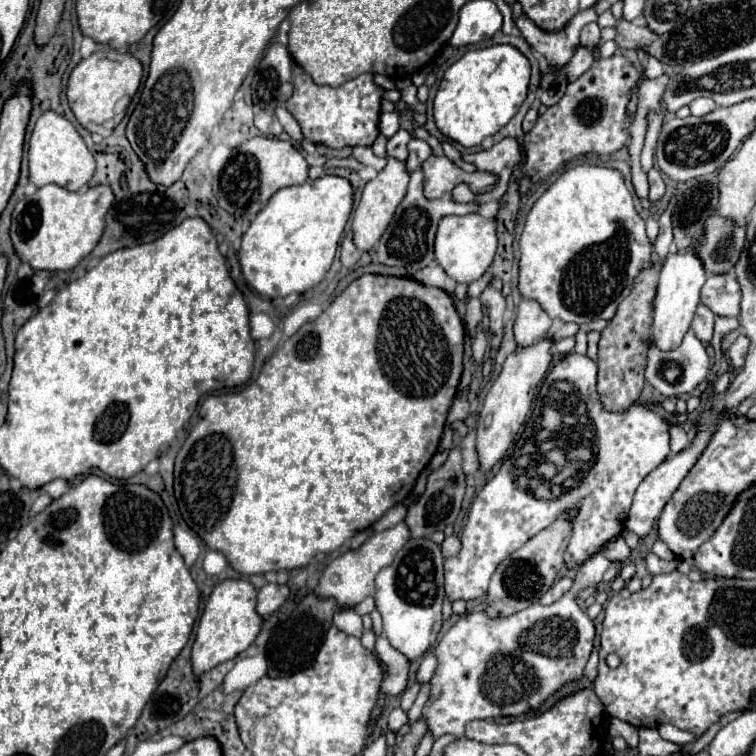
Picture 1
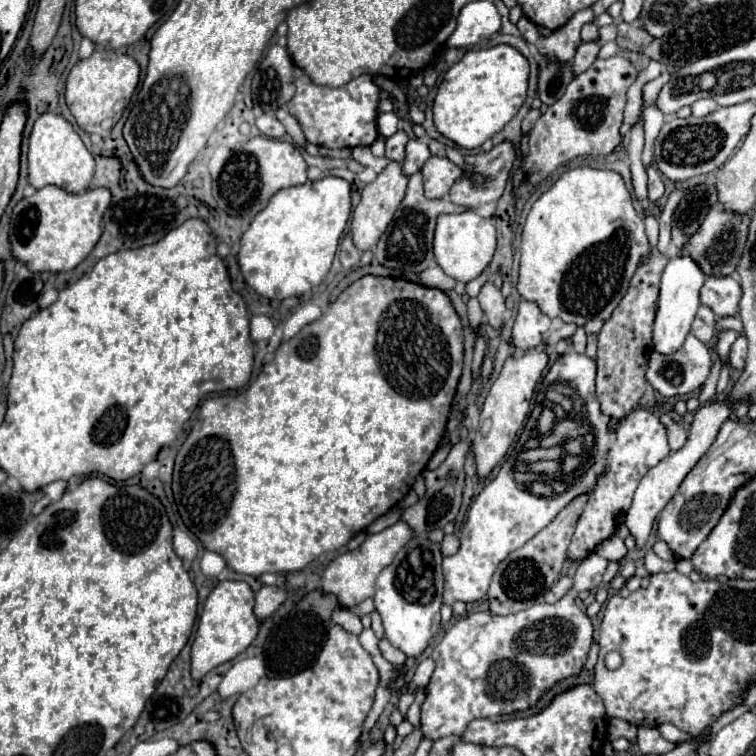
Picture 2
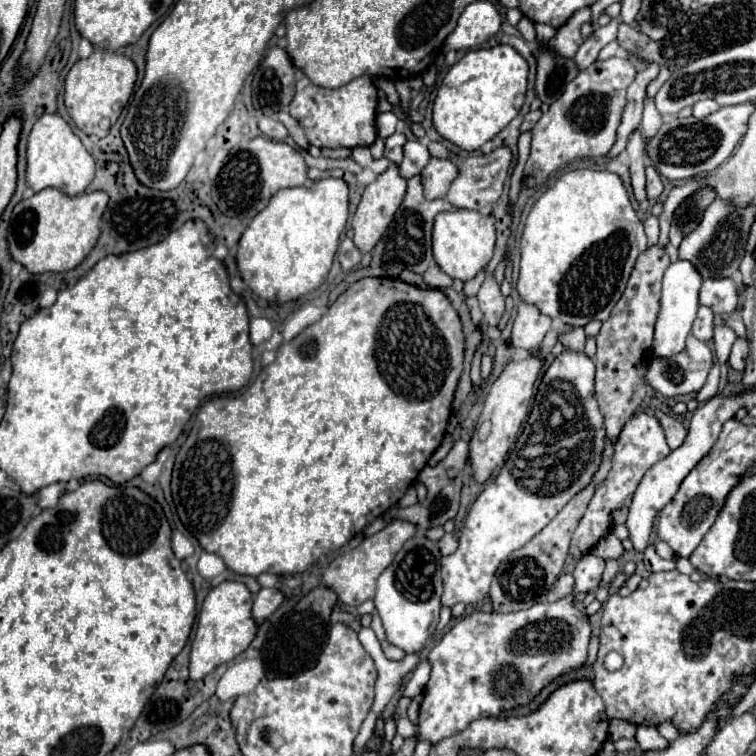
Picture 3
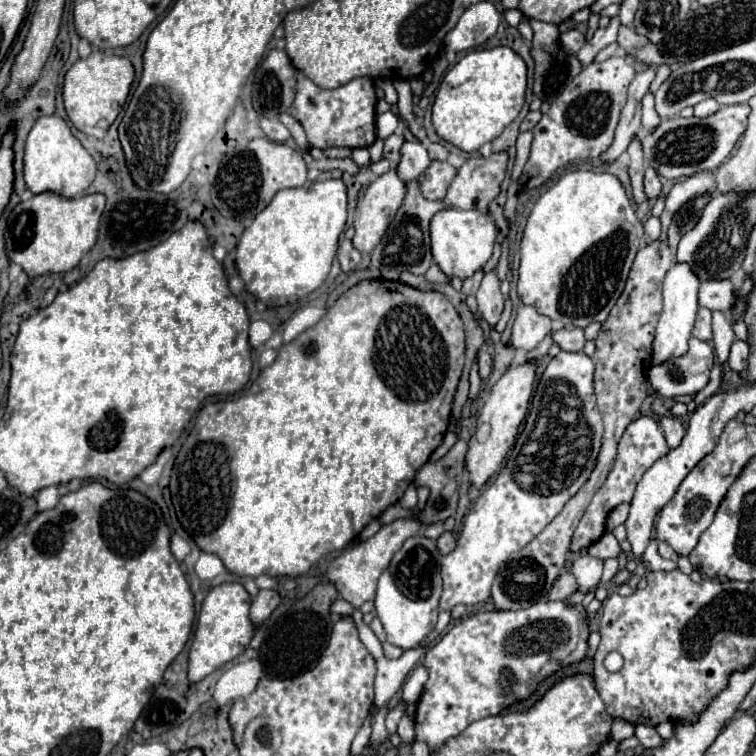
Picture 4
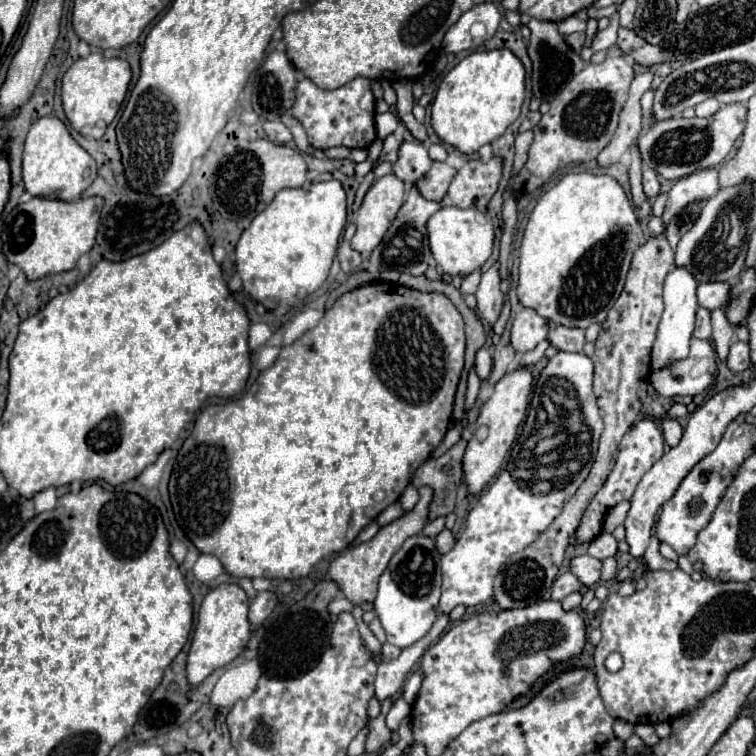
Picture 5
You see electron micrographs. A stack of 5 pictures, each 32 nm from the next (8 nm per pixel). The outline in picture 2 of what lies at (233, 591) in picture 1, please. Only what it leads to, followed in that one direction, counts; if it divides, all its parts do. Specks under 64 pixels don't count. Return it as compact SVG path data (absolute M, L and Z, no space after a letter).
M238 580L220 582L208 594L202 614L198 618L196 638L192 642L190 674L194 678L202 678L216 666L230 662L232 658L236 658L240 652L244 652L252 644L252 640L258 634L258 626L260 626L260 622L256 620L252 612L252 604L254 604L254 592L250 590L246 582L238 582Z

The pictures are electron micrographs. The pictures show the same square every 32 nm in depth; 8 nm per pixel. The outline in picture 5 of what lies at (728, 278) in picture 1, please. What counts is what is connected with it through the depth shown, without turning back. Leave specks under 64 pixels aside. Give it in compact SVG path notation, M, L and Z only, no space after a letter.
M706 282L706 284L698 284L696 296L698 296L698 306L714 310L714 308L722 308L724 304L728 304L728 292L730 292L730 284L728 282Z

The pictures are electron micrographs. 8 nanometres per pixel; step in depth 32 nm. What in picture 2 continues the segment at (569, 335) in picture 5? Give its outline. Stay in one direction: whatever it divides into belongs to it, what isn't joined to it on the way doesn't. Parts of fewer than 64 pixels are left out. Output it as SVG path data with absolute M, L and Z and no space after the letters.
M578 328L578 330L570 336L570 340L572 340L572 348L574 348L576 352L584 354L584 348L586 348L586 332L584 332L584 328Z

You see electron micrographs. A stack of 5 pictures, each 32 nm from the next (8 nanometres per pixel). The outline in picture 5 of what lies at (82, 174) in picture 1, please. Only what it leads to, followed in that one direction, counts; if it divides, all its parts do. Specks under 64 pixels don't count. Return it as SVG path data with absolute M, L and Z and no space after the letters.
M56 116L38 118L30 126L22 156L22 180L30 196L74 202L94 182L94 178L96 178L94 158L84 148L78 146L78 142L70 136L68 128Z

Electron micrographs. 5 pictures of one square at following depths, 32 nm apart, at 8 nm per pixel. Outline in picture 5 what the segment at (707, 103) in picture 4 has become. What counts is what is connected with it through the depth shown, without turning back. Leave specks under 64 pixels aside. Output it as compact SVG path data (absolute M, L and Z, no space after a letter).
M708 98L708 100L704 100L704 102L700 102L700 104L696 106L696 116L698 116L698 118L708 118L708 116L712 116L718 108L720 108L720 102L718 102L716 98Z

